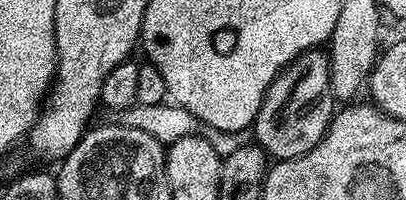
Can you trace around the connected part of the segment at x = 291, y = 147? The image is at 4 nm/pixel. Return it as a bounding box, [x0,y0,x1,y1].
[251,48,335,161]

